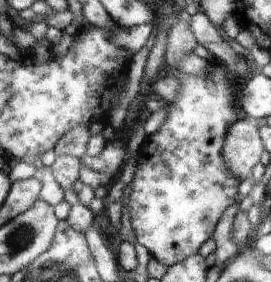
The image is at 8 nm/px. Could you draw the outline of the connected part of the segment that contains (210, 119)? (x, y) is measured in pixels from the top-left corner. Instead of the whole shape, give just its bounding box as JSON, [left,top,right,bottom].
[128,68,240,266]

